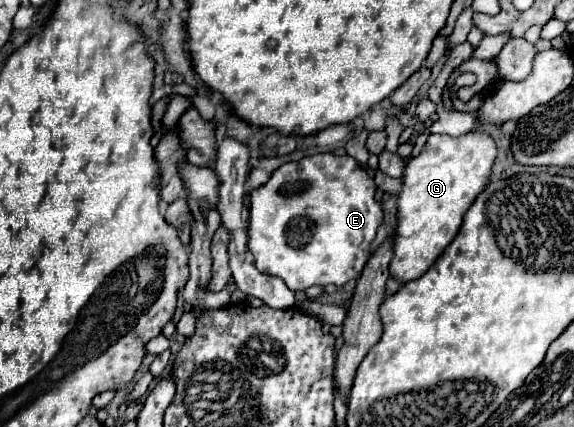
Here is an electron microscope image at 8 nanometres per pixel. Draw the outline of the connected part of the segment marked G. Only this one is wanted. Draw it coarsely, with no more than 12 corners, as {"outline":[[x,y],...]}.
{"outline":[[484,131],[430,135],[404,171],[390,273],[418,279],[496,161]]}

